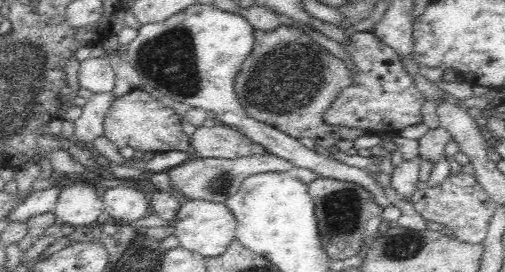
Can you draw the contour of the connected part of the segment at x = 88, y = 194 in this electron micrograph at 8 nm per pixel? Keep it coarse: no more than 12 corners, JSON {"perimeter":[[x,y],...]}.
{"perimeter":[[76,179],[61,187],[60,226],[90,226],[103,213],[102,192]]}

